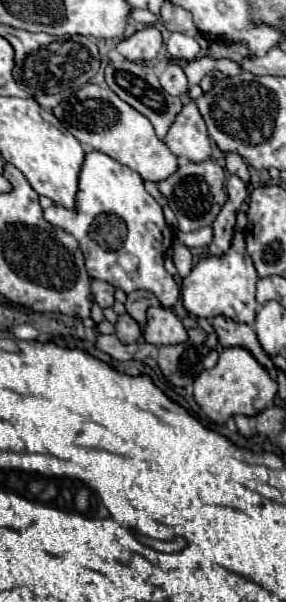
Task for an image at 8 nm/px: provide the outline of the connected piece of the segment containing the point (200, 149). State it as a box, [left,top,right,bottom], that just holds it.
[164,85,212,163]

